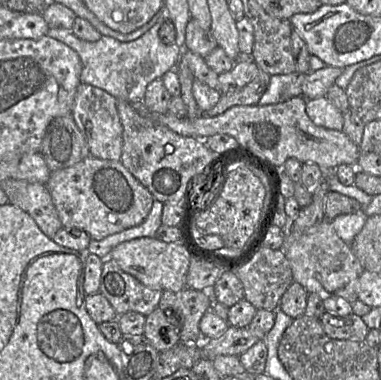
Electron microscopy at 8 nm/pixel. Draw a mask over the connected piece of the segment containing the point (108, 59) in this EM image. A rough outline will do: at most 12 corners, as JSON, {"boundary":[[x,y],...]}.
{"boundary":[[163,17],[136,40],[79,39],[50,28],[81,61],[81,83],[142,102],[176,69],[181,46],[163,43]]}

